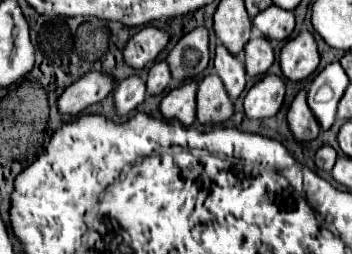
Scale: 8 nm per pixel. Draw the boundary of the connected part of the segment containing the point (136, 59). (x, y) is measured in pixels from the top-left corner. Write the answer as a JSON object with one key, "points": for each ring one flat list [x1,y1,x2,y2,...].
{"points":[[148,25,128,41,124,49,124,59,128,65,140,69,146,63,152,63,158,57,158,53,168,45,168,41,170,33,166,29]]}

